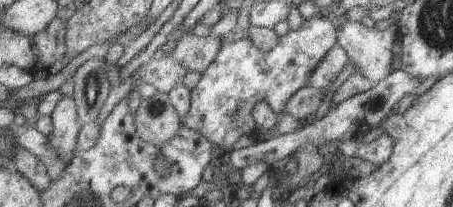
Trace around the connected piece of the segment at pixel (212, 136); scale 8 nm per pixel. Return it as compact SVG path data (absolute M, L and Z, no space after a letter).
M315 16L310 17L301 22L300 27L296 31L288 30L287 33L283 36L278 37L278 42L275 44L275 47L272 47L268 52L259 51L251 42L250 37L248 36L249 28L235 28L233 31L229 32L225 36L220 37L220 46L218 52L215 54L215 57L211 60L211 63L202 71L199 80L196 85L190 89L190 111L181 117L181 128L191 128L193 131L196 131L199 135L202 135L205 139L208 139L211 142L211 145L217 148L222 152L229 152L231 150L231 145L235 143L241 135L251 136L254 133L254 119L252 118L252 109L255 103L258 101L264 101L267 105L276 113L281 114L285 109L286 101L297 91L300 87L306 85L307 78L311 73L311 70L314 70L315 64L321 61L323 55L327 53L336 44L336 29L334 22L331 22L325 18L320 19Z

